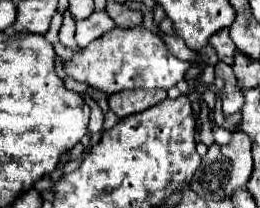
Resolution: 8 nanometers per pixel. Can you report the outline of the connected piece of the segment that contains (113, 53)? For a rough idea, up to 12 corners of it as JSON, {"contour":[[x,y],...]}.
{"contour":[[144,26],[74,52],[66,74],[116,94],[172,88],[188,62]]}

